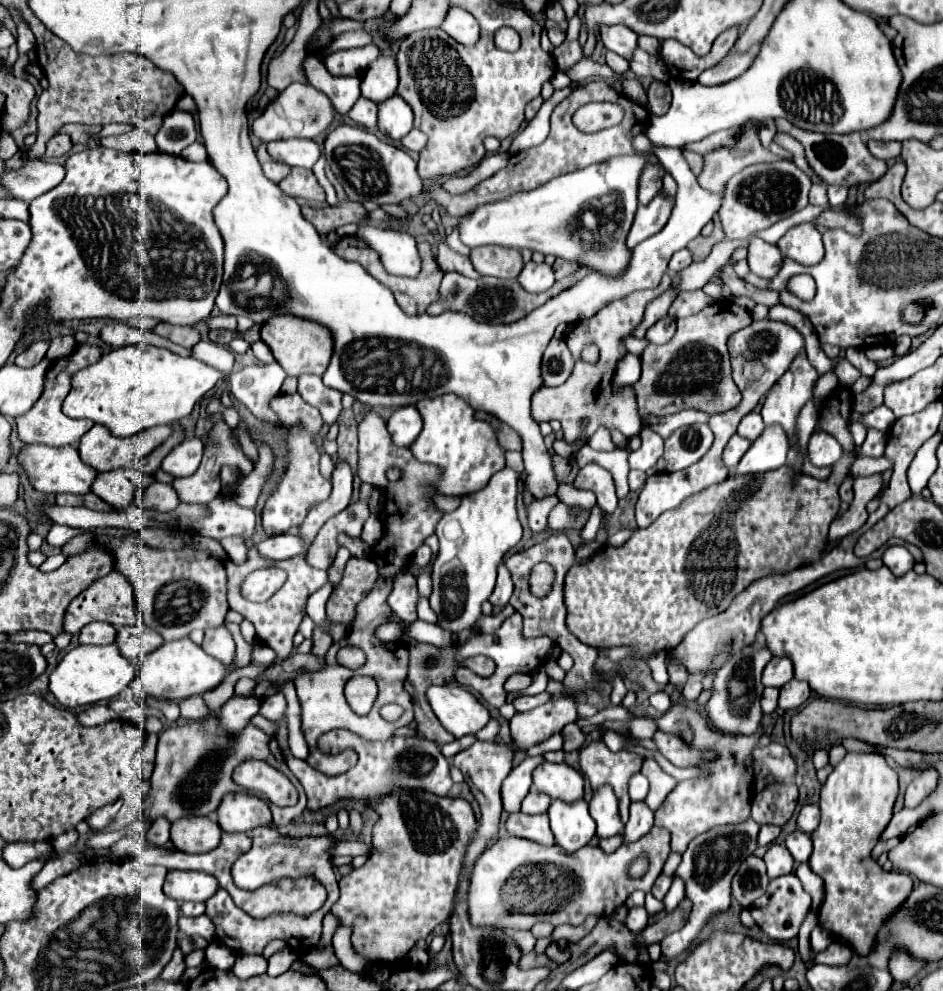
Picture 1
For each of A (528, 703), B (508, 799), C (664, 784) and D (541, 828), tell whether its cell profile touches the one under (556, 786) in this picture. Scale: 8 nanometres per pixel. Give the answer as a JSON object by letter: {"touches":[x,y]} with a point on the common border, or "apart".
{"A":"apart","B":{"touches":[533,771]},"C":"apart","D":"apart"}

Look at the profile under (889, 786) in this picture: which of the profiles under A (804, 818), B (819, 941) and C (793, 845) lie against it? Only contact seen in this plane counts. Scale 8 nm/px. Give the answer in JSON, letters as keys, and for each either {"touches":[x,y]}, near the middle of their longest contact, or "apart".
{"A":{"touches":[820,817]},"B":{"touches":[825,930]},"C":{"touches":[812,847]}}

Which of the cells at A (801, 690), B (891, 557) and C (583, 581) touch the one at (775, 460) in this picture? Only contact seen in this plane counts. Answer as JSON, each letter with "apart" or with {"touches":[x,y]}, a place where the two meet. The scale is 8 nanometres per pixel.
{"A":"apart","B":"apart","C":{"touches":[759,471]}}

